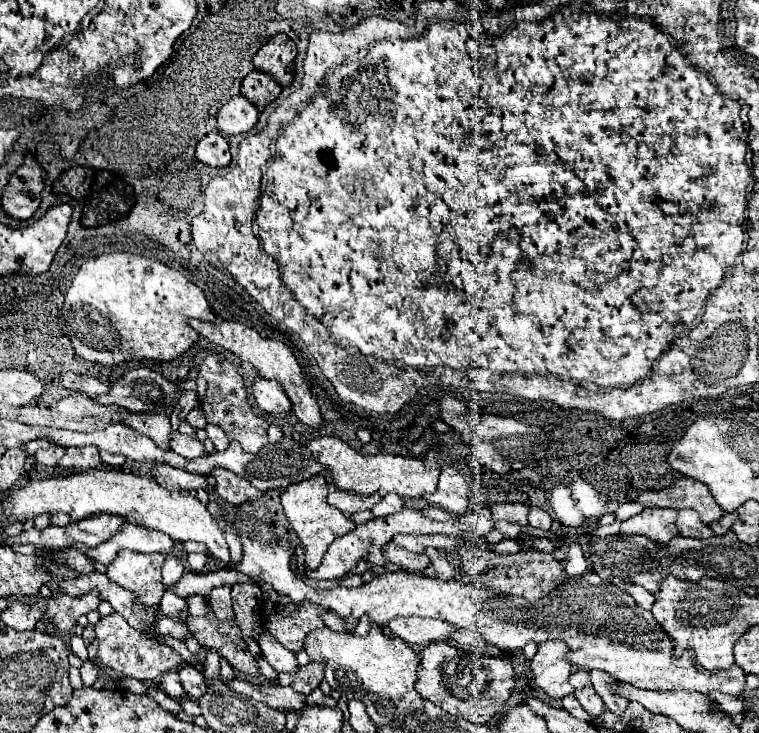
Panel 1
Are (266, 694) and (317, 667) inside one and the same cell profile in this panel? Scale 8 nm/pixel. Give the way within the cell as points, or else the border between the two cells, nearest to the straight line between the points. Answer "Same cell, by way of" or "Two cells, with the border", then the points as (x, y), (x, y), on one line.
Two cells, with the border (277, 683), (277, 685), (280, 686), (290, 687), (292, 688), (292, 690), (299, 692), (301, 695), (307, 695)

